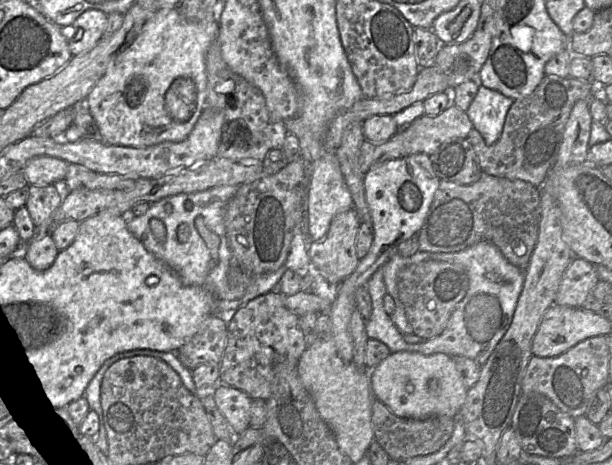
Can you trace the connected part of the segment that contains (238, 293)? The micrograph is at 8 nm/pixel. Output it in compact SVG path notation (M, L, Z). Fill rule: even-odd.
M231 185L216 186L200 192L188 194L180 193L173 196L165 197L157 202L150 204L148 211L143 216L131 217L127 219L127 227L129 231L132 233L132 235L142 243L144 248L150 254L152 254L158 260L164 262L177 274L177 276L180 278L181 282L184 285L202 287L210 293L214 301L213 314L211 315L229 316L250 300L260 295L271 292L278 286L278 283L286 270L292 270L302 277L302 291L316 293L315 277L313 276L313 273L311 273L311 260L309 257L308 244L305 239L305 236L308 237L307 190L303 195L302 232L298 232L296 235L294 235L293 240L291 242L290 252L284 265L272 273L265 274L254 279L249 284L244 294L242 293L243 289L240 285L234 285L233 283L231 283L229 278L231 252L226 238L225 211L228 202L236 194L237 187L238 186ZM153 219L160 220L166 228L166 239L164 242L158 241L151 231L150 222ZM182 224L187 225L189 229L189 238L186 242L183 243L178 241L177 236L178 228Z

